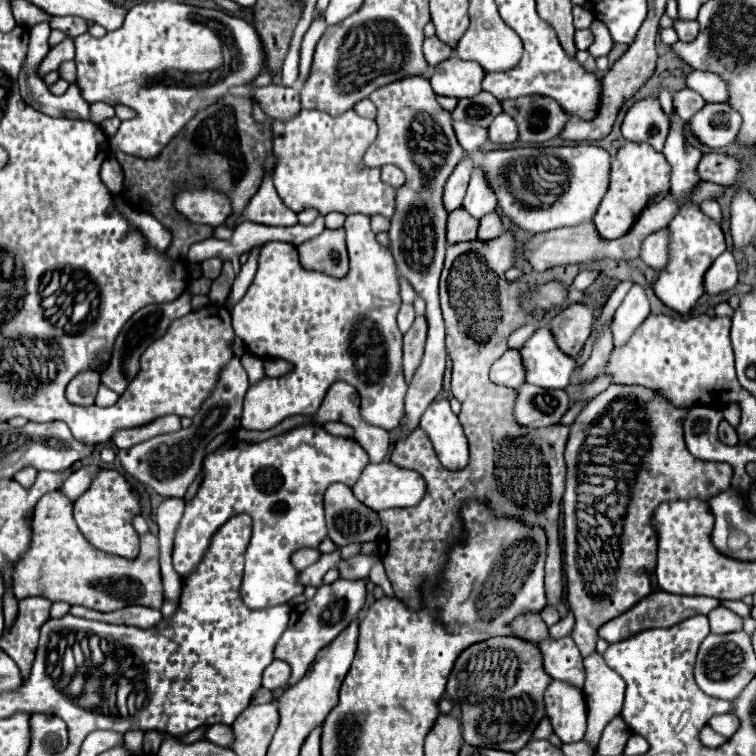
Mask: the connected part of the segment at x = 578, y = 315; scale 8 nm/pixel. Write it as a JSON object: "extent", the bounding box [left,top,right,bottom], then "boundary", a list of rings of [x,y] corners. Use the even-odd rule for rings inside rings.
{"extent":[549,304,595,358],"boundary":[[[569,304],[551,320],[549,328],[551,328],[559,348],[575,358],[583,350],[583,344],[591,334],[593,320],[595,320],[595,314],[593,314],[591,306]]]}

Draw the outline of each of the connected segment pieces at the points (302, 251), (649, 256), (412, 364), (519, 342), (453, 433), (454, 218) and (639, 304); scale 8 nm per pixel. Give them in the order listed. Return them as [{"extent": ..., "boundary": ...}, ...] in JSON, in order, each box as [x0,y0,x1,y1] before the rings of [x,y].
[{"extent":[297,228,349,276],"boundary":[[[345,228],[323,230],[317,238],[307,240],[297,246],[303,268],[317,270],[329,276],[345,276],[349,270],[347,248],[345,248]]]},{"extent":[641,228,669,272],"boundary":[[[669,228],[659,230],[645,238],[643,250],[641,250],[641,260],[657,272],[665,270],[665,266],[669,262]]]},{"extent":[403,316,427,382],"boundary":[[[425,316],[415,318],[409,332],[403,334],[403,374],[405,374],[407,382],[411,382],[415,370],[421,364],[423,348],[425,348],[425,336],[427,336]]]},{"extent":[509,322,537,348],"boundary":[[[529,322],[529,324],[525,324],[525,326],[521,326],[517,332],[513,332],[513,336],[509,338],[509,346],[511,348],[521,348],[531,336],[533,336],[533,332],[537,330],[537,324],[535,322]]]},{"extent":[419,400,469,470],"boundary":[[[435,400],[433,404],[429,404],[429,408],[423,412],[421,420],[419,420],[419,428],[429,436],[439,462],[449,468],[449,470],[463,470],[467,466],[469,460],[469,446],[467,446],[467,438],[465,432],[459,424],[459,418],[451,412],[451,406],[447,400]]]},{"extent":[447,208,479,244],"boundary":[[[457,208],[449,214],[449,220],[447,220],[447,242],[457,244],[457,242],[475,240],[477,230],[479,230],[479,220],[469,216],[465,208]]]},{"extent":[611,284,649,348],"boundary":[[[633,284],[611,320],[615,348],[623,346],[629,340],[629,336],[645,322],[647,316],[649,316],[647,296],[639,284]]]}]

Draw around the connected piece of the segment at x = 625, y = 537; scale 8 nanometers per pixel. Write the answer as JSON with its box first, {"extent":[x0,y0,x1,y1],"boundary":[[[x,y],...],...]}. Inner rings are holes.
{"extent":[563,384,733,658],"boundary":[[[611,384],[607,390],[603,390],[601,394],[597,394],[595,398],[589,400],[589,404],[581,410],[581,414],[577,416],[577,420],[571,424],[571,434],[567,440],[567,450],[565,450],[565,462],[567,462],[567,488],[563,494],[563,514],[565,514],[565,576],[567,576],[567,602],[571,612],[575,614],[575,628],[571,632],[571,638],[575,640],[579,652],[583,658],[587,658],[589,654],[595,652],[595,644],[597,644],[597,632],[603,624],[607,624],[609,620],[617,618],[619,614],[627,612],[631,606],[635,606],[641,598],[645,598],[651,592],[651,574],[655,572],[655,564],[657,564],[657,530],[653,526],[653,514],[657,510],[659,504],[663,502],[675,502],[675,500],[703,500],[709,502],[713,496],[725,492],[731,488],[731,480],[733,480],[733,466],[727,462],[707,462],[707,460],[699,460],[695,458],[683,440],[683,422],[689,416],[691,408],[677,408],[673,404],[669,404],[669,400],[665,400],[665,396],[657,394],[651,388],[643,388],[637,384]]]}

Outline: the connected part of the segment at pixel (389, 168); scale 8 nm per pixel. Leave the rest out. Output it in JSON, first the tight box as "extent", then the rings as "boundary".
{"extent":[381,164,405,188],"boundary":[[[387,164],[387,166],[381,166],[381,180],[393,188],[399,188],[405,182],[405,174],[397,166]]]}

